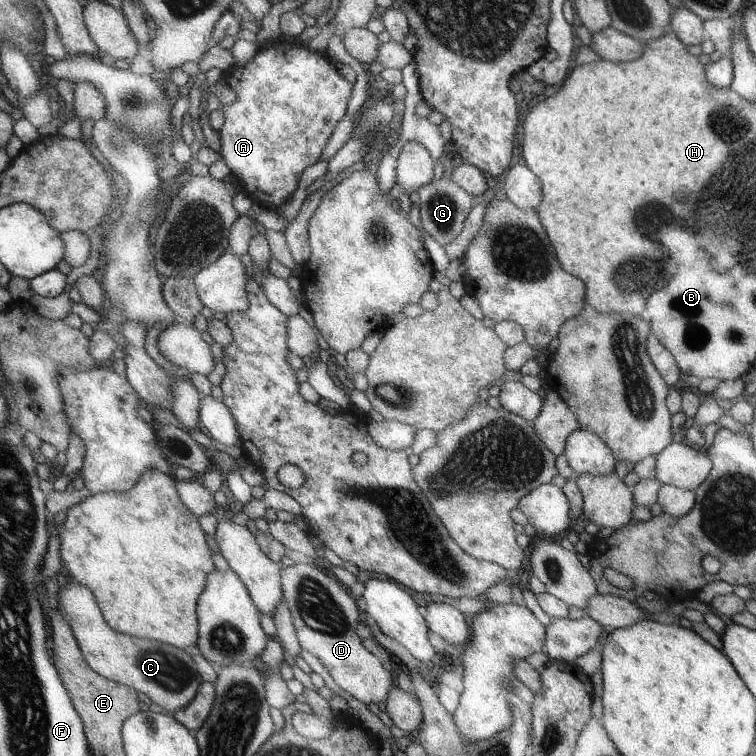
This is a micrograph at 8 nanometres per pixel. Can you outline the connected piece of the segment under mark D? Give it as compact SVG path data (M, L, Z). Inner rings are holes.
M294 564L294 566L283 566L280 571L281 583L284 600L290 608L290 614L295 626L295 631L303 650L307 650L313 656L316 656L320 662L330 672L333 681L346 690L350 696L354 696L356 700L364 702L364 704L380 704L386 702L390 696L391 689L396 686L394 676L384 668L384 662L375 654L368 652L362 640L356 633L356 622L360 618L358 606L354 604L352 596L346 592L346 588L334 580L334 575L330 576L330 572L326 574L322 568L318 568L318 564L310 566L310 564Z

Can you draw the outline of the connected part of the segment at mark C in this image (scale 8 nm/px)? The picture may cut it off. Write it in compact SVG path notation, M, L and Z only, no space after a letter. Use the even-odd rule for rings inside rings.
M72 579L68 580L59 593L59 609L72 623L88 666L100 676L146 694L168 714L183 709L198 696L204 680L195 659L179 647L116 631L103 617L102 608L91 589L72 584Z

